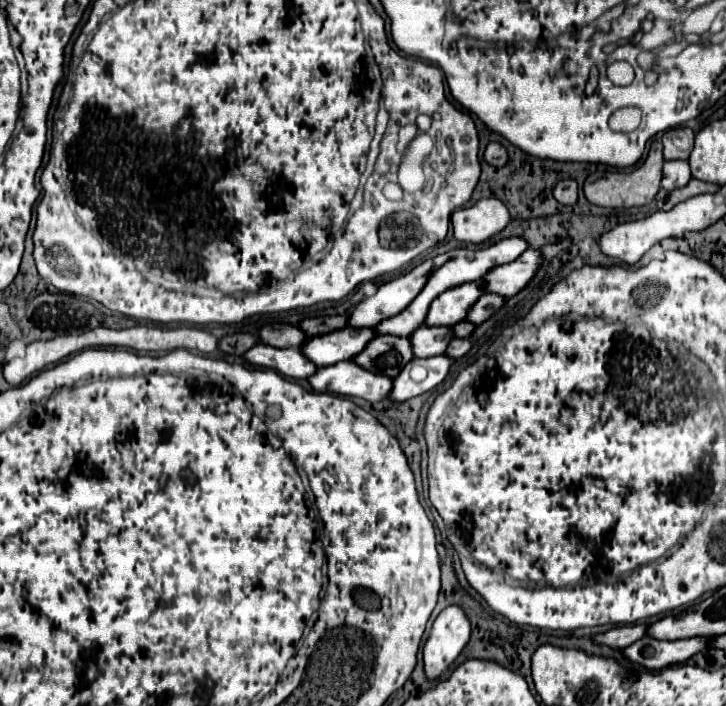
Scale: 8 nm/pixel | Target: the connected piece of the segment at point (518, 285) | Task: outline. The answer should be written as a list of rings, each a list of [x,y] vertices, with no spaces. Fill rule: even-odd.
[[[528,249],[516,261],[494,267],[484,277],[484,281],[488,283],[490,293],[512,297],[520,293],[532,281],[540,265],[542,265],[542,253],[538,249]]]

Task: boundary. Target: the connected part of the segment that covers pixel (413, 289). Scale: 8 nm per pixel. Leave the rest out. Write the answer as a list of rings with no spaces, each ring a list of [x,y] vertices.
[[[450,253],[438,255],[434,259],[420,263],[410,273],[406,273],[406,275],[390,281],[390,283],[384,283],[374,297],[368,297],[358,305],[358,309],[348,319],[348,325],[352,325],[352,327],[376,327],[380,321],[398,315],[416,299],[416,295],[424,289],[430,275],[440,265],[444,265],[448,259],[450,259]]]

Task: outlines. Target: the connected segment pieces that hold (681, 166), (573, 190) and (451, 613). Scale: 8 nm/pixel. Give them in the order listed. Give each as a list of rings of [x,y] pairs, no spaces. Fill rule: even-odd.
[[[682,159],[664,161],[664,167],[662,167],[662,187],[666,191],[684,187],[690,179],[692,179],[692,175],[690,175],[690,167],[688,167],[686,161],[682,161]]]
[[[564,179],[554,187],[554,197],[562,205],[574,205],[578,199],[578,183],[574,179]]]
[[[450,605],[444,611],[440,611],[440,615],[436,617],[436,621],[432,625],[430,637],[424,643],[424,669],[426,669],[426,675],[430,679],[440,677],[448,669],[448,665],[452,665],[452,661],[460,655],[460,651],[466,647],[468,639],[470,639],[470,621],[468,621],[464,609],[458,607],[458,605]]]

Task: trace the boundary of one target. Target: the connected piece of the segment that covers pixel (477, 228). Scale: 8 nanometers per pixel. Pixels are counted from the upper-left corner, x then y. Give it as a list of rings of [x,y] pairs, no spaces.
[[[480,199],[472,207],[458,209],[452,215],[452,225],[454,225],[454,237],[460,241],[470,241],[470,243],[482,243],[488,237],[500,233],[510,221],[510,213],[506,205],[496,199]]]

